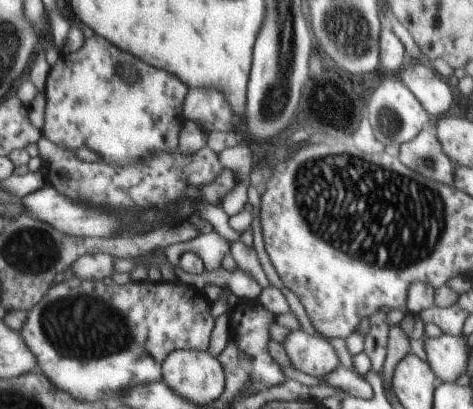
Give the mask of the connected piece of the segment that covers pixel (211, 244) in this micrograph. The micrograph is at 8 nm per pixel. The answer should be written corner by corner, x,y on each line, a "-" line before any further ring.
213,230
211,233
193,238
192,240
168,245
163,254
174,265
178,265
180,255
185,252
196,253
204,263
204,269
212,271
221,266
224,255
230,254
230,243

